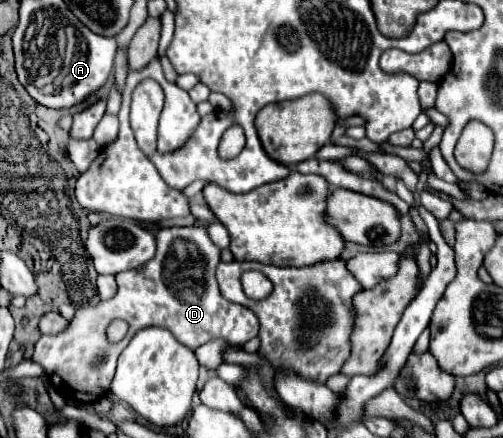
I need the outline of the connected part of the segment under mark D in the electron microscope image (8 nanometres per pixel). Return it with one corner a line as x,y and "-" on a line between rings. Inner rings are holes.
171,226
171,228
159,230
155,258
151,258
151,262
143,264
137,270
121,272
117,276
117,294
113,298
103,300
97,306
77,308
73,320
67,324
67,328
63,332
55,334
55,336
41,336
39,342
35,344
35,354
31,360
37,362
39,366
43,366
43,370
49,374
49,378
59,394
63,394
69,400
89,404
89,402
99,400
109,390
119,354
129,344
129,340
135,336
135,332
139,332
147,326
159,326
159,328
169,330
181,344
185,344
191,350
199,348
203,342
209,342
211,338
227,338
229,342
239,342
239,346
243,346
247,340
257,336
259,320
249,308
245,308
241,304
233,304
221,296
221,292
217,288
217,280
215,280
215,270
217,270
219,262
221,262
221,250
211,242
205,226
-
117,318
125,320
129,324
129,332
121,342
111,344
107,340
107,326
-
101,356
105,360
103,360
103,364
97,366
95,362

